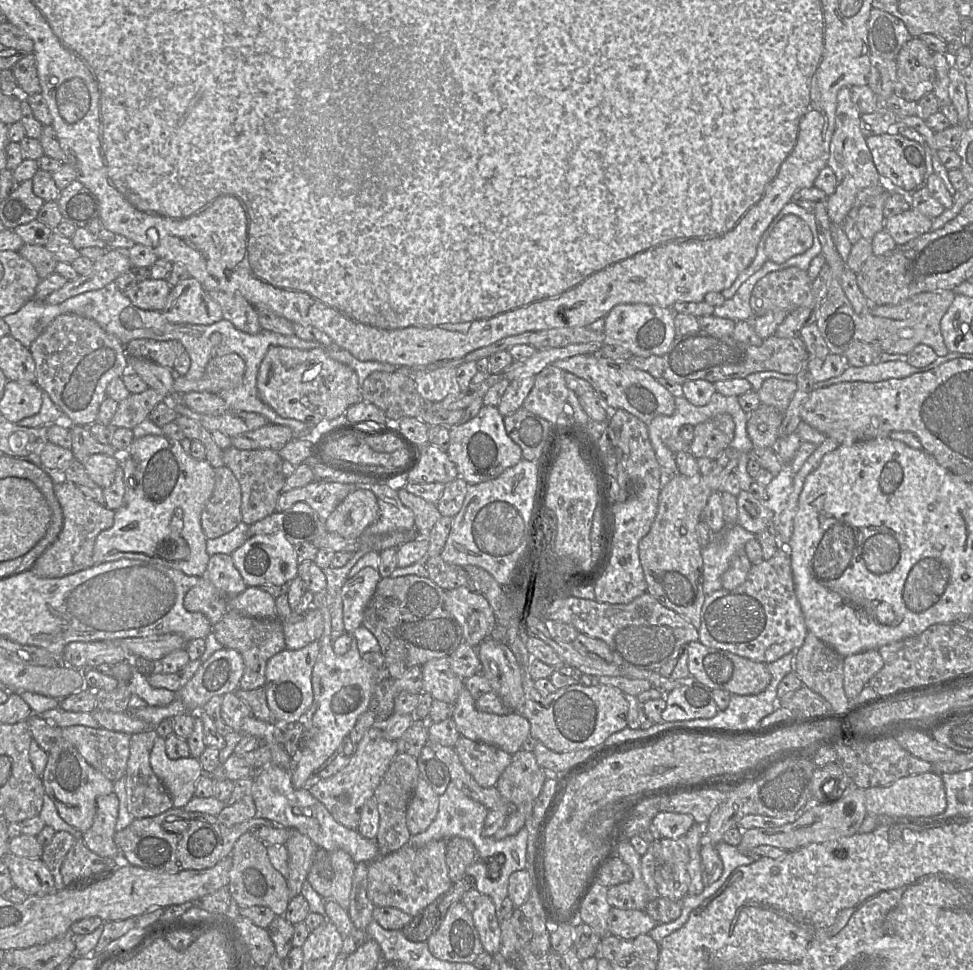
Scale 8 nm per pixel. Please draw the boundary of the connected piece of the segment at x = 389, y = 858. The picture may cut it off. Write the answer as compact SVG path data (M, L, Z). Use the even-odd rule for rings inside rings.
M446 840L432 841L421 848L408 844L369 863L367 896L375 907L394 907L414 917L445 894L453 885L445 860Z

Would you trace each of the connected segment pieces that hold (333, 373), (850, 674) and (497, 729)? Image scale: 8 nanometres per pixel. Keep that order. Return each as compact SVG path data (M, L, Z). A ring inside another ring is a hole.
M280 346L269 348L259 369L257 389L260 399L279 416L306 425L329 422L362 401L356 372L332 359L325 347L309 350Z
M867 650L844 657L843 688L847 698L855 700L883 666L884 661L878 650Z
M464 687L455 702L452 716L460 735L475 742L495 746L511 755L521 750L523 742L530 736L529 721L517 712L507 715L480 712L476 709L475 702L469 690Z

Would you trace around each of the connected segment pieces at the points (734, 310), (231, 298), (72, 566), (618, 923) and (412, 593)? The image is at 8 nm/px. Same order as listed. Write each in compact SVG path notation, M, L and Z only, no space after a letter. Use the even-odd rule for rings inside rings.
M767 260L764 265L741 284L734 296L726 299L721 306L714 307L713 315L737 321L746 321L753 311L750 307L750 296L754 285L765 275L783 268L783 263L777 264Z
M223 291L208 293L220 305L223 318L230 321L235 328L251 335L258 334L262 330L256 308L241 295Z
M51 472L55 484L55 495L63 512L63 527L54 543L38 558L32 572L40 578L62 578L92 567L94 563L94 547L98 535L112 527L115 520L115 511L100 505L70 482L62 480L61 475Z
M612 907L608 918L609 932L613 936L620 937L622 939L633 939L642 934L648 934L656 925L664 924L656 922L651 916L644 911L621 909Z
M382 577L378 582L364 610L362 625L378 640L389 678L398 679L414 666L450 656L464 642L460 624L445 608L445 593L429 577Z

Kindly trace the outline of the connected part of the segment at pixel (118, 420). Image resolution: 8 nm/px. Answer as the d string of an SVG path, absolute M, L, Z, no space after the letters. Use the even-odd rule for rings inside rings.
M147 388L142 393L130 394L118 403L116 413L110 426L114 428L133 429L138 424L149 418L151 411L160 403L169 401L152 388Z

